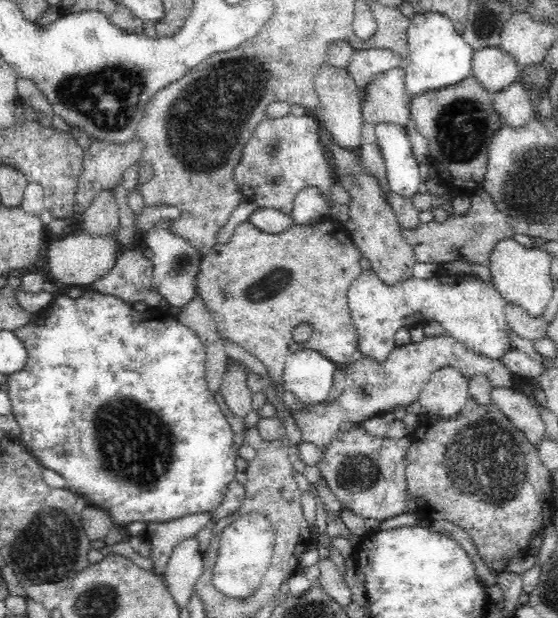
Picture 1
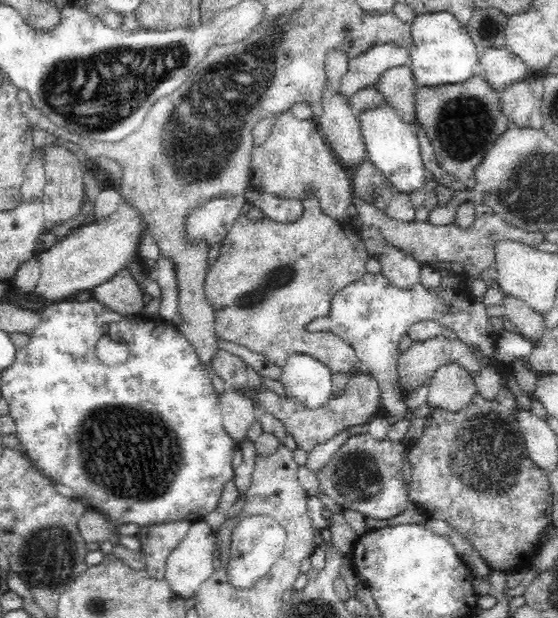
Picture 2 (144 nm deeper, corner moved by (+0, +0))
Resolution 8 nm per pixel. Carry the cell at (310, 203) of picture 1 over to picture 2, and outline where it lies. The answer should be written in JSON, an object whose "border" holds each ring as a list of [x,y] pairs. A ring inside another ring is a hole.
{"border":[[[248,186],[246,188],[246,194],[248,202],[252,202],[252,206],[260,208],[264,212],[266,218],[272,218],[276,222],[294,222],[302,216],[302,202],[300,200],[282,200],[270,192],[262,192],[254,186]]]}

